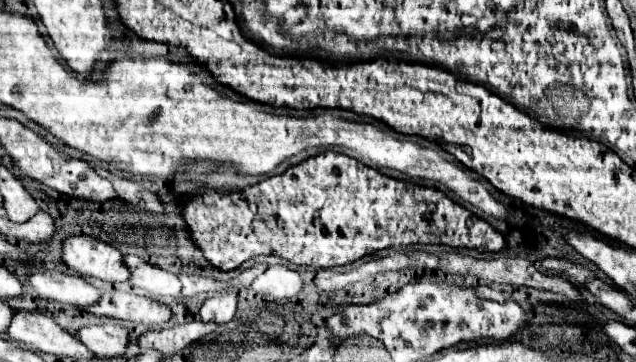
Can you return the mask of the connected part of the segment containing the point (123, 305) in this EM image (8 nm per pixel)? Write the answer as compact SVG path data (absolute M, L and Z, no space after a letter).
M110 289L102 293L100 301L90 305L86 311L96 313L96 315L106 315L106 317L128 319L128 321L142 323L142 325L160 325L168 321L172 315L172 311L156 299L130 295L118 289Z

